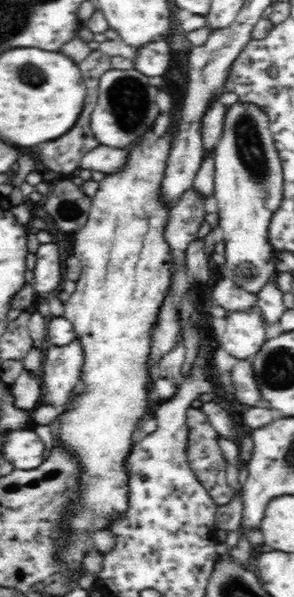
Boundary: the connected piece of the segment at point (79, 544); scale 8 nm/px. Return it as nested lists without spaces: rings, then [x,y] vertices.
[[[146,132],[135,146],[129,150],[127,166],[99,182],[87,223],[75,232],[74,256],[80,260],[81,272],[76,290],[64,302],[64,317],[73,323],[84,359],[83,392],[74,396],[72,409],[55,420],[59,426],[56,439],[75,452],[83,466],[82,509],[68,520],[70,545],[63,554],[71,568],[81,568],[81,560],[89,552],[87,538],[93,530],[87,528],[109,528],[109,520],[127,510],[125,458],[131,434],[149,406],[150,372],[145,364],[151,348],[149,336],[171,276],[171,249],[163,239],[170,208],[159,199],[171,136]]]

